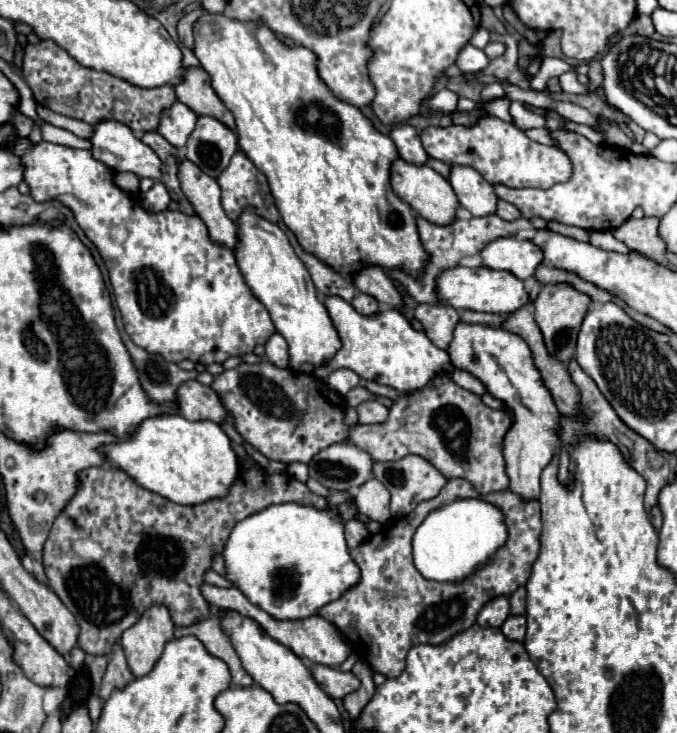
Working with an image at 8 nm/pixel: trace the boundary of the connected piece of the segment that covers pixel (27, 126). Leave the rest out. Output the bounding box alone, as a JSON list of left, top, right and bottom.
[12,113,34,139]

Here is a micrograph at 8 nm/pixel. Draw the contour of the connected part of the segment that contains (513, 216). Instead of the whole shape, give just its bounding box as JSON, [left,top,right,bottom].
[496,201,522,221]

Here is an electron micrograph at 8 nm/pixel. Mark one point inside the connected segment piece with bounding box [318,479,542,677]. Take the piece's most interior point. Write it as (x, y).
(392, 608)

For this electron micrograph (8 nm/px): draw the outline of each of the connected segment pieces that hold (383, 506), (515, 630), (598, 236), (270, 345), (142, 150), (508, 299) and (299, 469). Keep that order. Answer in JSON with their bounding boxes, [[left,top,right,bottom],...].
[[354,477,390,523],[500,615,526,641],[590,231,632,253],[266,333,288,367],[92,121,162,179],[438,267,530,313],[288,463,308,483]]

